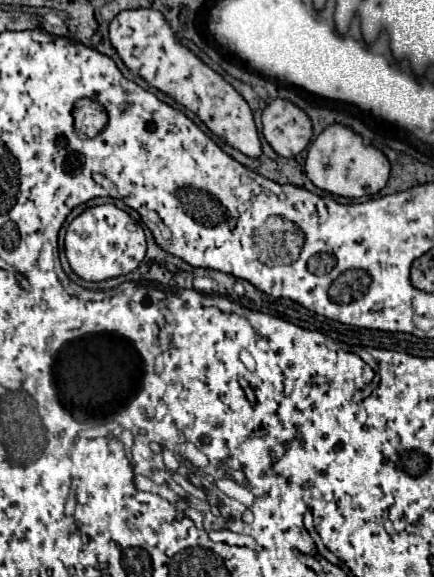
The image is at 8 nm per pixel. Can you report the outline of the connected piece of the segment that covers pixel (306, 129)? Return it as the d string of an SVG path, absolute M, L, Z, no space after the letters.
M276 98L262 112L262 133L279 156L292 158L309 145L312 122L302 108Z

